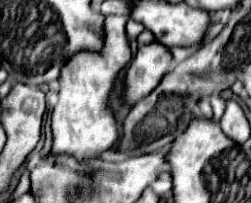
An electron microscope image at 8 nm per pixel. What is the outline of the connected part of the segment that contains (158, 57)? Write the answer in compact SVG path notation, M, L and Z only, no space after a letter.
M155 41L139 47L135 59L129 63L129 69L125 73L123 103L135 105L139 99L149 95L159 85L171 63L171 51L165 45Z

